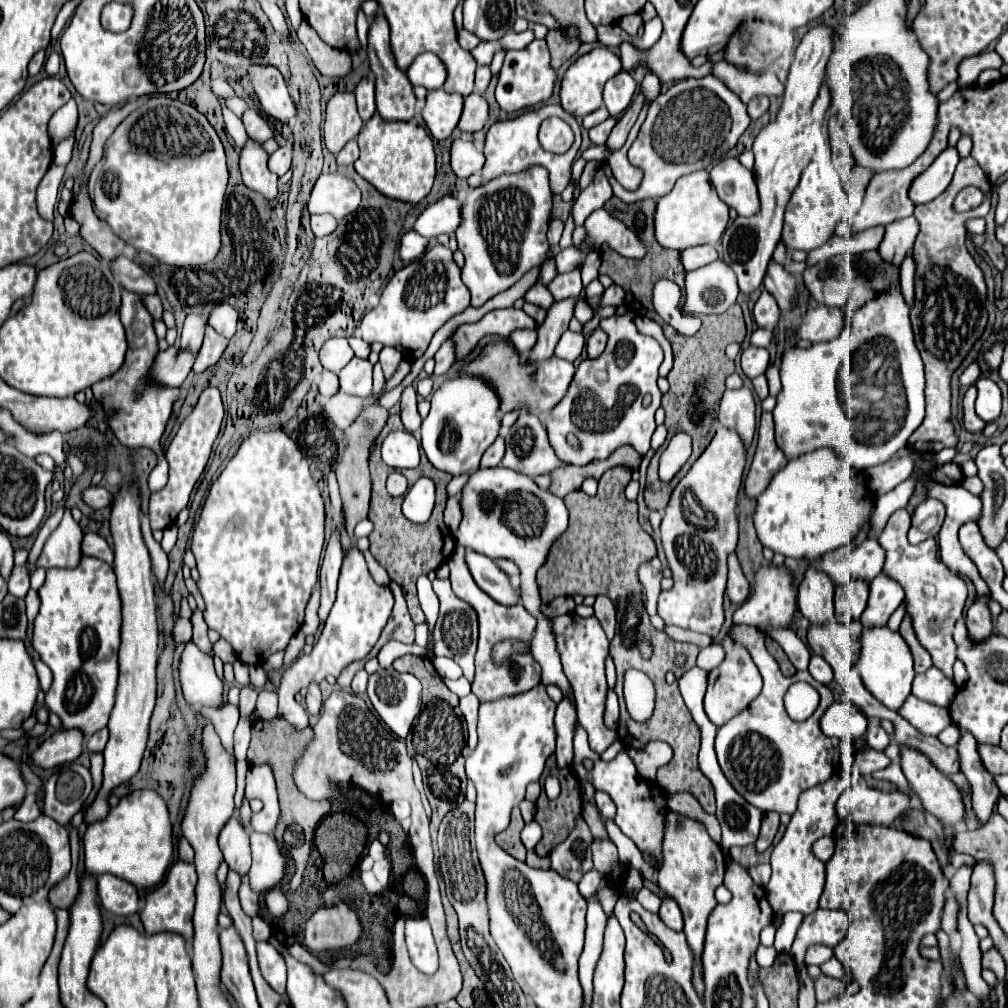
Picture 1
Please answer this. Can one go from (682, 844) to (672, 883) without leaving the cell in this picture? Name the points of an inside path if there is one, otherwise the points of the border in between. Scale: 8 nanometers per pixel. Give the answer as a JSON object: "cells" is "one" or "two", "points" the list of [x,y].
{"cells":"one","points":[[671,866]]}

